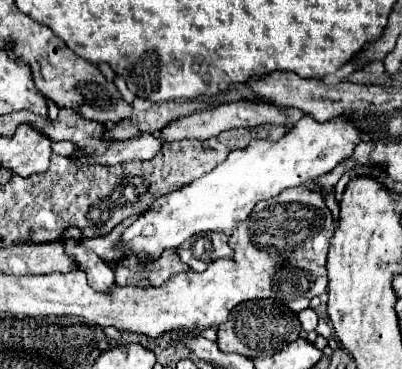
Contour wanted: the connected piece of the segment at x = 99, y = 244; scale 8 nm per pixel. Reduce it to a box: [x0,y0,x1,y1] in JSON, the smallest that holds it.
[83,220,131,260]

